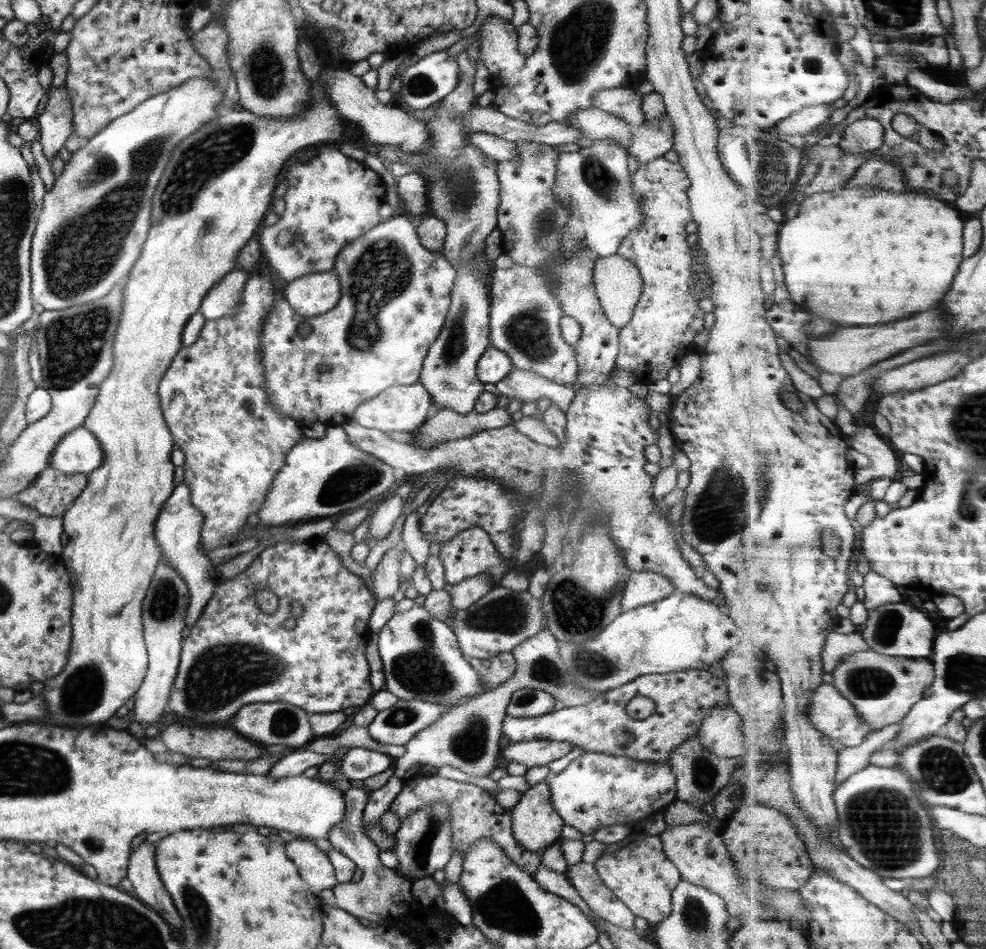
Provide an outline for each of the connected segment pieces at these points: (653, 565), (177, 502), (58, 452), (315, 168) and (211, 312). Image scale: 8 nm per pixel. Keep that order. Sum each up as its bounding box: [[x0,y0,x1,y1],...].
[[342,386,725,608],[154,482,216,626],[49,426,103,475],[259,143,387,282],[199,269,249,320]]

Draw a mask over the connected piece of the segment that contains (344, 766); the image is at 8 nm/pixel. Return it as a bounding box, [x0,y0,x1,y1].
[340,748,394,780]

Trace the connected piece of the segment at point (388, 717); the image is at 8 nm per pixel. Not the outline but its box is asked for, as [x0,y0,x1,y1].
[367,696,475,746]

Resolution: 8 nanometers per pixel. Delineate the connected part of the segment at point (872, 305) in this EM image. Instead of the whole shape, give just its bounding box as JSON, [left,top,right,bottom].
[772,186,966,326]

